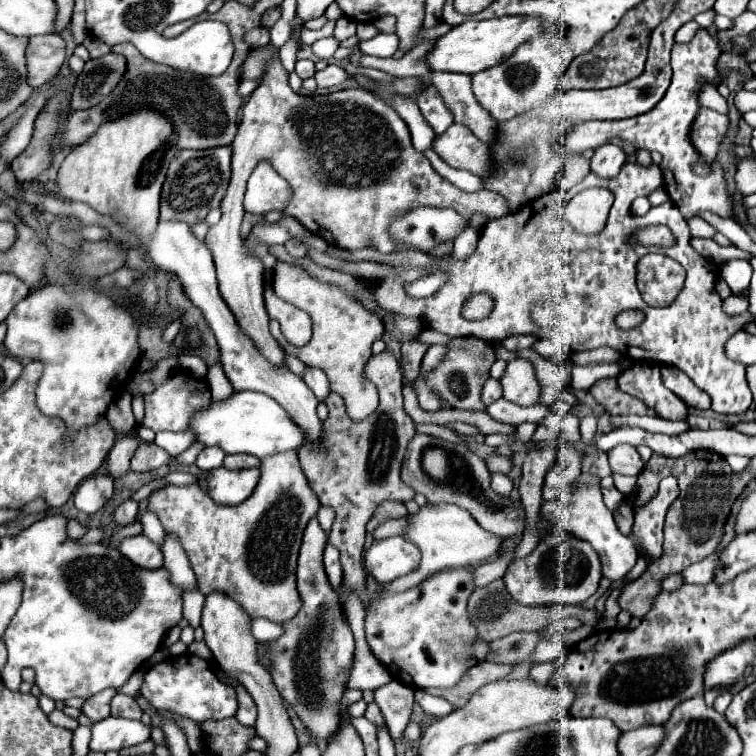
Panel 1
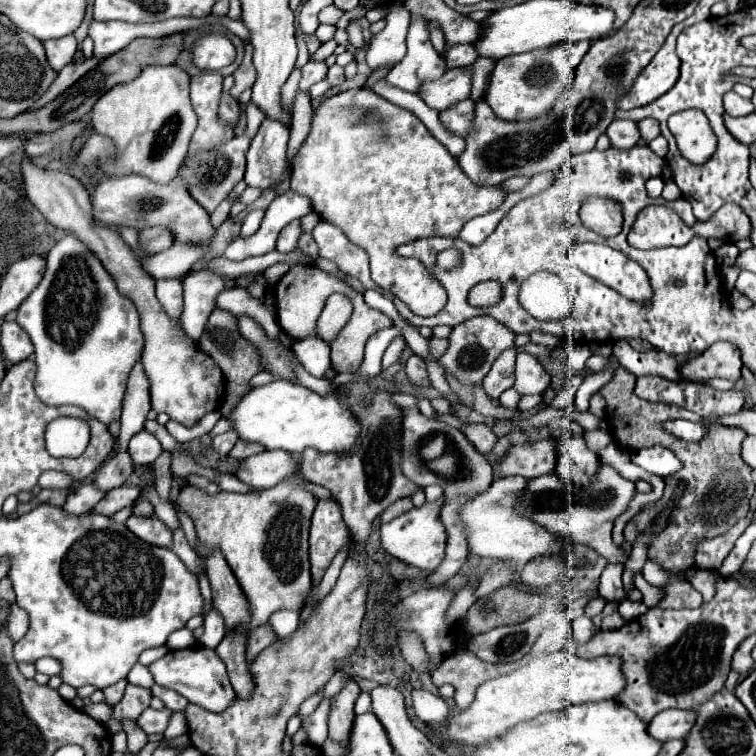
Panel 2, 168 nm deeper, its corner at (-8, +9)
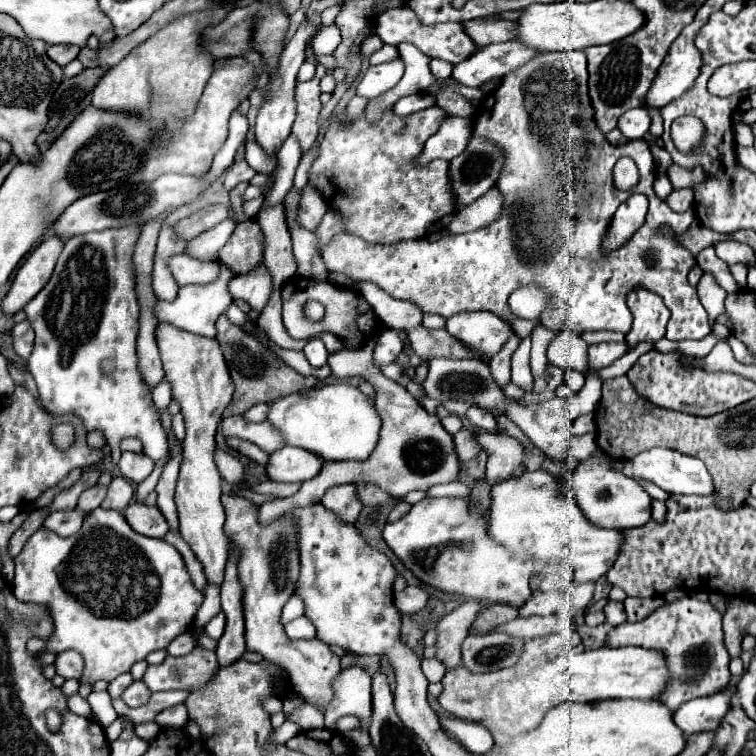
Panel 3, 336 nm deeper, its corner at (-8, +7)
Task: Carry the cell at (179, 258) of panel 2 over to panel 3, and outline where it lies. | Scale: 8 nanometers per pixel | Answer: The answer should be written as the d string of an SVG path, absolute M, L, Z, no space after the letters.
M227 218L223 220L219 226L199 234L197 238L193 238L187 246L187 254L193 256L193 258L199 258L199 260L207 260L207 262L213 262L215 254L219 248L223 248L223 244L231 238L233 230L235 230L237 222Z

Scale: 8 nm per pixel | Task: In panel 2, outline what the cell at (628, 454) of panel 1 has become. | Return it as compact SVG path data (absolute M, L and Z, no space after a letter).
M651 446L651 448L635 450L631 454L631 462L641 466L643 470L647 470L651 474L657 474L657 476L669 476L681 468L675 454L663 446Z

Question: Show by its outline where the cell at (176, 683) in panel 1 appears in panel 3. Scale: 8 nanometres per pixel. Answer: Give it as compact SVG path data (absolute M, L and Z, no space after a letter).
M193 648L187 656L167 656L161 664L149 666L143 682L151 692L161 690L197 690L205 686L219 670L215 652L205 648Z

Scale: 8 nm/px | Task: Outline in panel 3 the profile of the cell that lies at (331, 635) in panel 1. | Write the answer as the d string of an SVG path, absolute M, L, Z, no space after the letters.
M341 484L341 486L333 486L329 488L323 498L321 498L321 504L335 512L339 516L341 522L355 522L363 504L357 496L357 488L355 484Z

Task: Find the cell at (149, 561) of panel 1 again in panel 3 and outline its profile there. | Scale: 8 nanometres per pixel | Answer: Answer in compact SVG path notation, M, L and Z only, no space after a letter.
M131 502L125 508L125 518L131 528L143 536L163 538L169 530L169 524L157 506L145 506L139 502Z

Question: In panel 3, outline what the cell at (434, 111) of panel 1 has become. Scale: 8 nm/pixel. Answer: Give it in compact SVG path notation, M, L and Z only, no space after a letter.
M511 40L503 44L491 44L477 50L471 58L459 62L453 68L453 78L465 86L479 86L491 78L503 78L535 58L539 50Z

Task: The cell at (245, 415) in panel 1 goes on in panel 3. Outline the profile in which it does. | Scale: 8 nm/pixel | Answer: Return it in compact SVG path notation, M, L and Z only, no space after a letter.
M351 384L313 388L307 394L291 394L269 402L269 422L283 430L289 446L299 446L325 460L367 460L377 446L381 416L373 400Z

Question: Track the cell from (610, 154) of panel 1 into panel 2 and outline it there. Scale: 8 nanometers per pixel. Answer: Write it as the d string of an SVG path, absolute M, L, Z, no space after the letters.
M615 120L615 122L609 124L609 128L607 128L605 134L609 136L611 146L619 148L619 150L633 148L641 140L637 124L633 120Z

